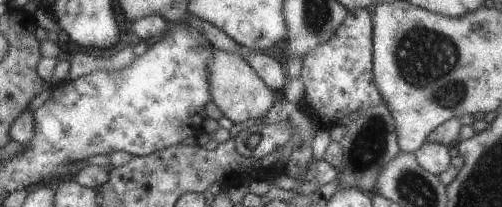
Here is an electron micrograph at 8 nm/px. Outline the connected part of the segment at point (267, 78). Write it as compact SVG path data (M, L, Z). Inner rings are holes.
M257 51L244 54L243 58L250 66L250 69L264 82L264 85L273 90L274 93L282 90L283 86L288 82L284 71L282 71L280 61L276 61L276 59Z

